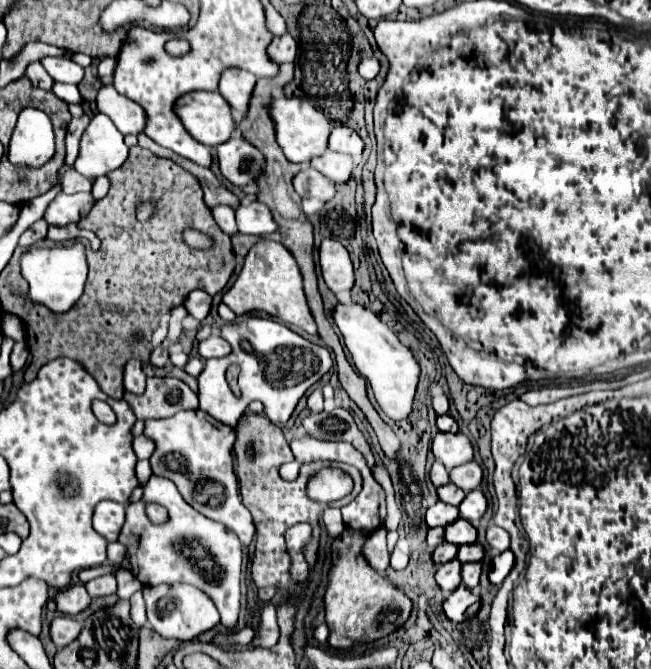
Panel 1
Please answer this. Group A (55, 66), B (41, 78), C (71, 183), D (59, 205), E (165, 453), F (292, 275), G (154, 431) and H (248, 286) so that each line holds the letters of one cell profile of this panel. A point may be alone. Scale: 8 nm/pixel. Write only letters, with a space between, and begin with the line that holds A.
A
B
C
D
E G
F H

